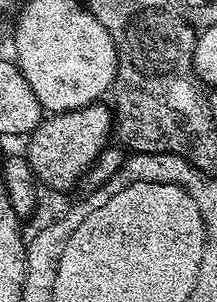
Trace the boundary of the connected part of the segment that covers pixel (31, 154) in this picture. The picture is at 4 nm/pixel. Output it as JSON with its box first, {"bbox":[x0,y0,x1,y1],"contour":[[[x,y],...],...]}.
{"bbox":[25,102,113,192],"contour":[[[96,102],[72,112],[56,112],[48,115],[43,123],[31,133],[26,141],[26,144],[28,144],[25,155],[27,161],[31,164],[31,169],[36,174],[38,183],[44,189],[47,187],[52,188],[55,192],[69,191],[82,178],[83,171],[102,154],[107,139],[113,136],[113,112],[112,109],[107,109],[105,105],[106,103]]]}

